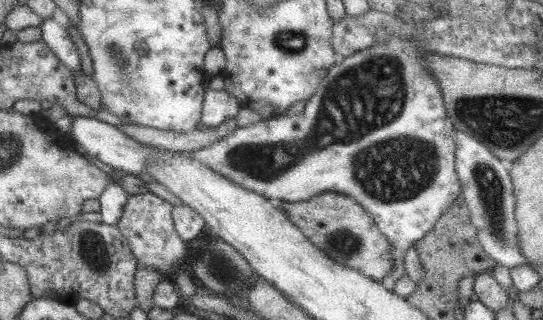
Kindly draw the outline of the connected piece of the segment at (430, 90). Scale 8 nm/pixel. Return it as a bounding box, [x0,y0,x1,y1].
[184,33,461,291]

